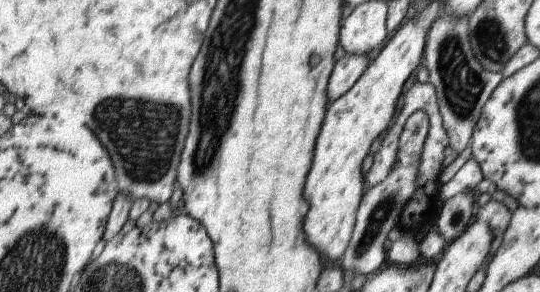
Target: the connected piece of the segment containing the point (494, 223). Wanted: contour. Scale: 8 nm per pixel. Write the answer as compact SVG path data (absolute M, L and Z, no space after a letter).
M491 199L483 207L479 208L477 215L474 217L476 220L486 222L493 235L489 247L491 253L486 254L486 262L493 258L492 253L498 249L510 216L510 211L502 202Z

